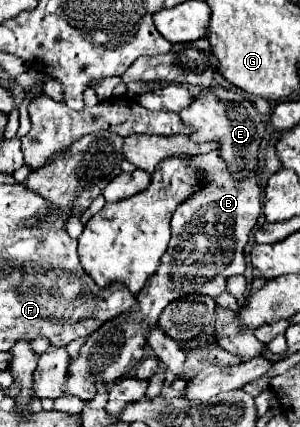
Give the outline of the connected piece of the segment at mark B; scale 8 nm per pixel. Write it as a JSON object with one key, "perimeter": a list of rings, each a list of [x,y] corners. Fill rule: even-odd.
{"perimeter":[[[218,151],[196,157],[190,167],[198,173],[200,189],[174,211],[170,247],[164,253],[158,271],[136,295],[136,309],[126,317],[120,315],[104,323],[86,339],[78,359],[70,359],[70,373],[64,385],[64,395],[90,401],[96,395],[98,381],[112,383],[130,375],[130,371],[136,369],[144,357],[146,331],[152,323],[158,321],[168,303],[188,293],[206,293],[210,297],[218,297],[222,291],[226,291],[226,279],[230,275],[242,275],[246,271],[244,247],[250,239],[258,215],[262,213],[260,187],[256,177],[250,175],[250,179],[242,183],[232,181],[232,175],[228,173],[226,163],[220,159]]]}

